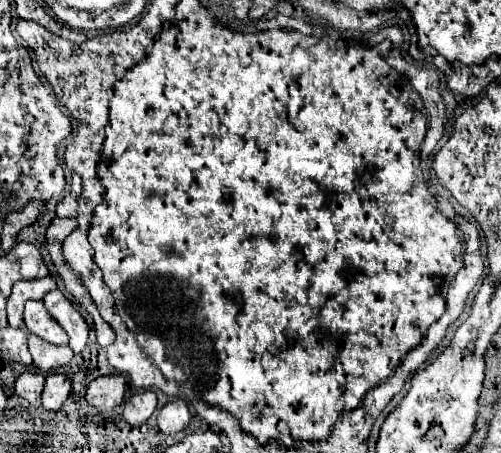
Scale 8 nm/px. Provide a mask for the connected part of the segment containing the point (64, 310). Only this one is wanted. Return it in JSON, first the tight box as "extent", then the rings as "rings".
{"extent":[43,290,89,354],"rings":[[[51,290],[45,294],[43,304],[47,308],[47,312],[57,320],[57,324],[67,332],[69,336],[69,348],[79,354],[85,344],[87,344],[87,334],[89,334],[89,326],[85,322],[85,318],[79,314],[79,310],[63,296],[61,290]]]}

